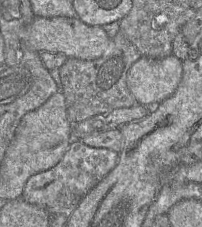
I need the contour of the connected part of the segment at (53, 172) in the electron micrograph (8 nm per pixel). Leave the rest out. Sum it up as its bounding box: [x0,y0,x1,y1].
[21,139,118,208]

